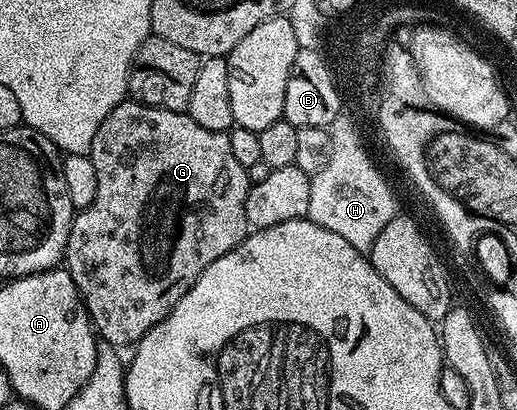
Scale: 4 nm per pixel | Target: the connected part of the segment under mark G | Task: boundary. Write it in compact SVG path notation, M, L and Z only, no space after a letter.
M127 98L122 104L116 104L115 109L99 122L97 134L91 136L90 158L97 170L97 194L87 208L78 209L71 217L71 229L67 239L65 253L65 267L67 273L79 291L79 297L87 308L87 315L91 317L92 325L102 343L112 346L128 344L134 346L139 343L145 333L157 322L161 322L185 298L185 294L201 278L201 274L217 258L234 252L249 235L249 225L245 218L245 198L247 197L247 170L243 160L238 160L229 146L227 132L205 130L205 126L197 126L193 118L186 111L176 110L171 106L152 106L144 104L135 98Z

